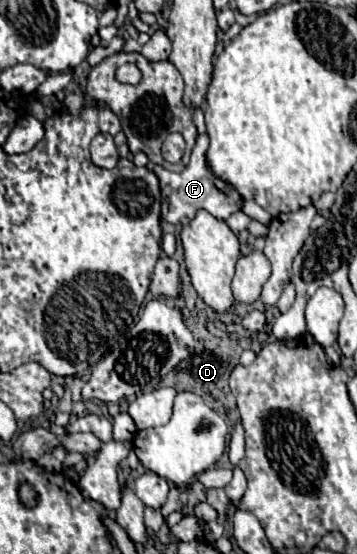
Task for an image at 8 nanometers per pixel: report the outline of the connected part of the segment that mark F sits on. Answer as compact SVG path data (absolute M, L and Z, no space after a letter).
M200 134L192 150L190 162L182 172L170 172L162 166L154 166L154 174L158 176L160 188L162 188L162 220L184 226L196 216L198 210L208 210L218 220L228 220L230 214L242 210L240 194L230 184L218 180L208 168L206 152L208 152L208 136Z

